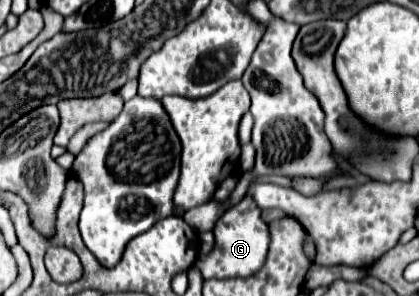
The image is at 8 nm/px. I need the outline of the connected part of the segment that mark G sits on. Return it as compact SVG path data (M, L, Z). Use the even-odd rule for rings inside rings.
M245 196L237 206L227 210L215 224L215 246L207 256L199 256L195 268L201 272L203 280L209 278L247 278L263 266L269 248L269 230L261 218L261 210L253 198Z

